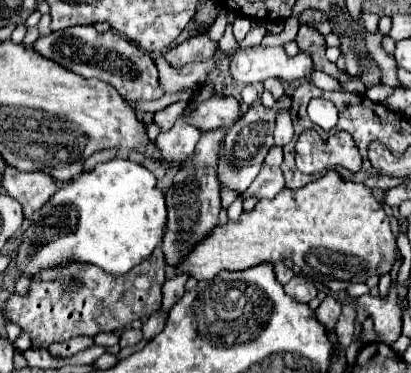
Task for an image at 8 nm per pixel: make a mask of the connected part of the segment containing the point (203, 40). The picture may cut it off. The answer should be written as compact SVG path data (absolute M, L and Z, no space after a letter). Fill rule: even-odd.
M210 24L200 26L200 30L202 30L200 34L170 48L166 52L166 62L174 68L182 68L184 64L194 62L194 60L208 60L218 48L218 44L208 36L208 28L210 28Z

